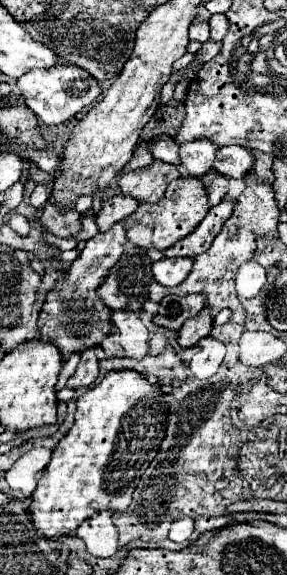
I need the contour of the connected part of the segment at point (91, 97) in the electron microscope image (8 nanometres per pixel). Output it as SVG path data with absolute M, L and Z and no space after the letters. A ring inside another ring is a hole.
M61 61L51 69L33 69L25 77L17 81L17 87L25 99L25 105L33 109L33 113L47 125L59 125L73 119L77 113L85 111L97 97L101 95L101 87L93 75L83 71L81 67Z

